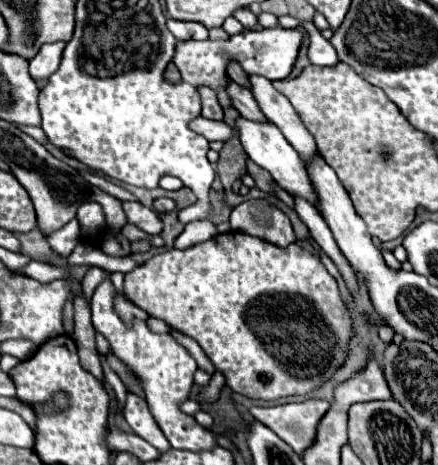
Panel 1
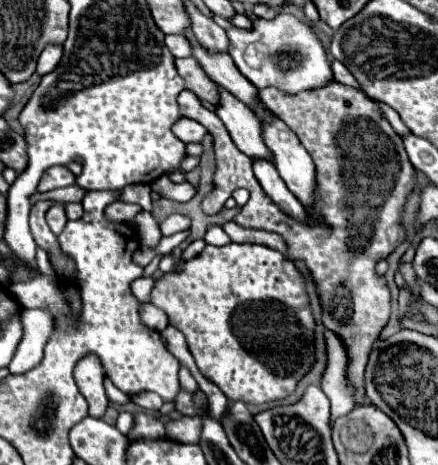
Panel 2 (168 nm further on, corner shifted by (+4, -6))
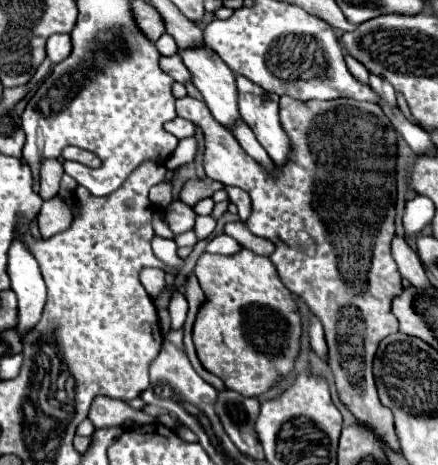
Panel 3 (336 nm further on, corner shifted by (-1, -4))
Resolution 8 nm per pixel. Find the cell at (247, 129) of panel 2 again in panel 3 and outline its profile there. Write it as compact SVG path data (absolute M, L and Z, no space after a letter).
M191 48L191 50L179 50L179 54L185 60L185 66L193 74L193 84L195 88L203 94L205 104L209 106L211 114L219 124L223 124L227 130L233 130L237 122L241 122L239 106L237 106L237 84L235 84L235 74L233 70L209 48Z

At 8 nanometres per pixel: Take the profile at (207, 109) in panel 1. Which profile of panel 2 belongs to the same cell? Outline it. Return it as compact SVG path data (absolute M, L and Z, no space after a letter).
M330 82L330 86L306 90L296 96L288 96L276 88L264 88L258 94L268 110L286 122L312 156L316 166L316 210L324 214L328 230L308 214L308 208L304 222L278 210L254 176L252 158L232 146L232 138L220 118L204 108L190 90L178 96L180 116L200 122L212 134L216 156L214 182L224 186L224 190L246 188L250 192L248 204L234 216L234 222L244 228L280 234L288 246L284 258L306 264L318 290L322 324L344 342L348 354L348 384L356 390L356 404L372 404L364 390L364 366L372 344L380 338L392 312L392 294L386 278L376 272L376 264L388 258L404 240L400 212L414 188L414 168L408 162L402 138L382 116L378 104L352 86Z

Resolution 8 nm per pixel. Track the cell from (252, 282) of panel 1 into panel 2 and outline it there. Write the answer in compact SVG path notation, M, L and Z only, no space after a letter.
M258 244L206 246L204 252L184 264L180 272L168 272L152 290L152 304L162 308L170 324L184 336L200 372L212 380L228 400L266 404L294 392L298 380L314 364L314 316L304 292L304 278L280 252Z

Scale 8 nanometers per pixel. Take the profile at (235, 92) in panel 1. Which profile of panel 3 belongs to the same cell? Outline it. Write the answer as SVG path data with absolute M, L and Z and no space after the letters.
M169 56L169 58L161 58L161 68L175 78L175 82L181 82L181 84L187 84L191 82L191 72L187 70L187 66L183 64L181 56Z

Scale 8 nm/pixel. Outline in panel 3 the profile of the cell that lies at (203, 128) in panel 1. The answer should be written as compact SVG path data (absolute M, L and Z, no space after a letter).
M175 118L175 120L169 120L165 124L165 130L171 132L173 136L177 136L179 140L183 140L183 138L189 138L195 134L195 124L191 120L185 120L185 118Z

